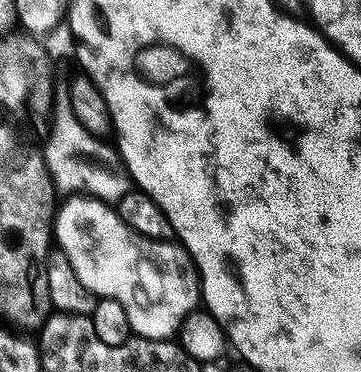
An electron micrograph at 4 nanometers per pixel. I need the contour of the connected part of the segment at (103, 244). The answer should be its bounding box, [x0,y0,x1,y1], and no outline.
[53,194,200,342]

